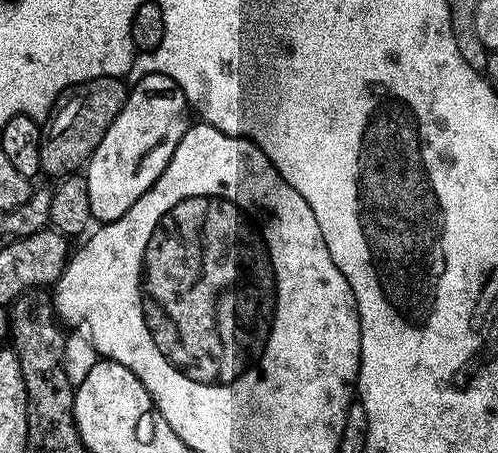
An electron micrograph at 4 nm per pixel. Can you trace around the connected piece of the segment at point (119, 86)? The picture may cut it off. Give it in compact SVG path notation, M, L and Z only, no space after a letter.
M95 77L88 79L85 83L76 83L58 98L56 108L48 120L41 136L41 169L47 176L57 175L64 177L80 172L88 164L90 157L95 153L99 141L103 141L103 133L111 129L111 121L119 117L123 105L127 101L129 92L127 83L124 78L116 79L115 77Z

